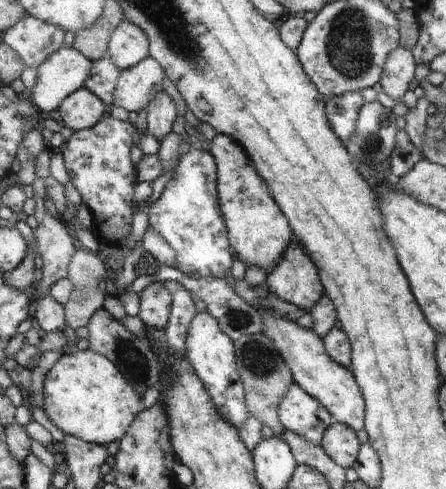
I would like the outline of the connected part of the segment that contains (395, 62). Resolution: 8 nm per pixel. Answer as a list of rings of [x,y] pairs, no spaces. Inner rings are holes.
[[[398,46],[392,50],[387,54],[378,80],[381,92],[392,100],[399,101],[403,93],[408,90],[407,86],[413,78],[414,68],[413,57],[407,48]]]

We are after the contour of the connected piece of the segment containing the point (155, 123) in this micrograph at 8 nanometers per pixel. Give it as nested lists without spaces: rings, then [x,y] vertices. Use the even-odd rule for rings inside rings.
[[[164,90],[155,96],[146,109],[147,133],[155,139],[163,139],[178,128],[180,117],[177,116],[177,106]]]

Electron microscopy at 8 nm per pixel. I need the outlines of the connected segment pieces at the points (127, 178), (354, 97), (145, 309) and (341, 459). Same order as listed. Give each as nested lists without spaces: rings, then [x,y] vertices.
[[[108,115],[93,128],[74,131],[60,149],[69,171],[70,182],[92,213],[92,224],[97,226],[97,232],[101,236],[98,239],[100,242],[117,244],[131,234],[135,216],[135,180],[138,173],[131,160],[131,150],[137,132],[133,122]]]
[[[360,91],[344,92],[328,97],[323,108],[325,120],[333,134],[343,143],[355,132],[355,120],[363,98]]]
[[[151,282],[140,293],[140,320],[146,327],[157,328],[163,332],[170,321],[173,294],[163,286],[163,282]]]
[[[335,422],[325,429],[319,445],[333,462],[344,469],[354,464],[360,447],[354,430],[341,422]]]

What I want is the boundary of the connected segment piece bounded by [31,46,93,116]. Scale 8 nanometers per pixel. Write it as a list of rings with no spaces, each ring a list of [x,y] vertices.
[[[64,46],[55,54],[52,54],[36,71],[37,76],[31,91],[31,100],[37,106],[37,112],[43,116],[46,112],[59,110],[68,96],[84,87],[92,66],[93,61],[89,60],[73,46]]]

